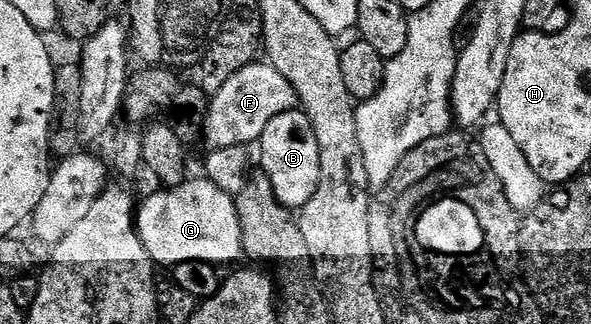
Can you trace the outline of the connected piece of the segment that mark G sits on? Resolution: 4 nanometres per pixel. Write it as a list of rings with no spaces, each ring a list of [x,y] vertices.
[[[187,179],[182,185],[177,185],[175,189],[163,188],[161,192],[145,198],[137,206],[136,225],[144,238],[146,254],[151,257],[155,266],[173,267],[189,261],[206,261],[209,265],[223,267],[222,265],[228,264],[229,261],[243,256],[238,201],[229,193],[221,190],[212,180],[203,180]]]

